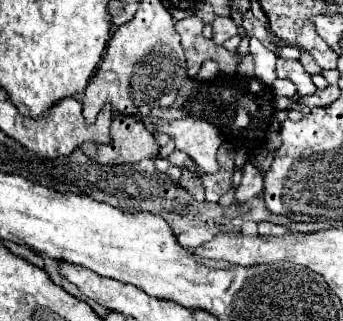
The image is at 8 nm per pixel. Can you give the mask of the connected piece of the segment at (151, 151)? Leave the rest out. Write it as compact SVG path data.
M128 115L112 117L110 133L112 133L112 143L108 145L98 145L98 143L80 145L84 155L88 155L96 163L114 167L122 163L134 163L148 157L156 157L158 153L154 133L148 131L144 123L134 117Z

